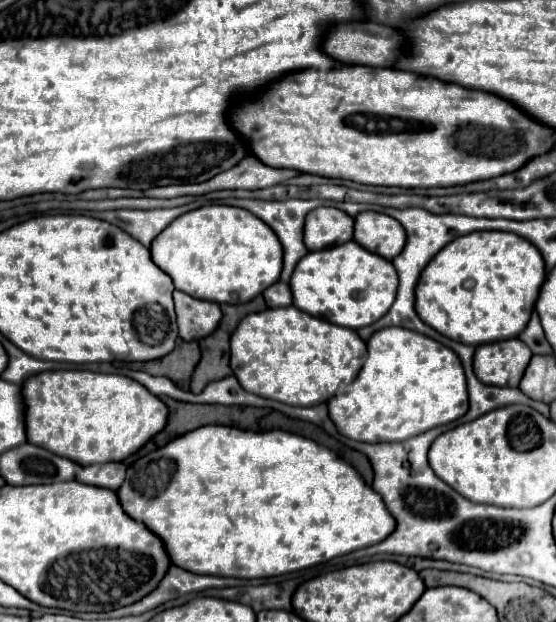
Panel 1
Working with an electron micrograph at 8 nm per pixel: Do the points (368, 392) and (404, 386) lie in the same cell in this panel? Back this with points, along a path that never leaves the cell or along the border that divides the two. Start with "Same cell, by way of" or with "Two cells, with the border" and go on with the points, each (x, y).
Same cell, by way of (386, 386)

